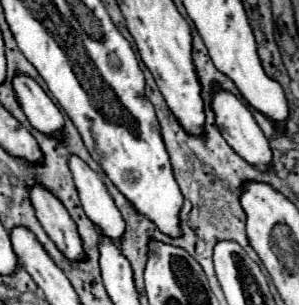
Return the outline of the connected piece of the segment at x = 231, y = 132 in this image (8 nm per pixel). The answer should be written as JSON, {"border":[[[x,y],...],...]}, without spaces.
{"border":[[[217,91],[211,103],[217,125],[225,141],[249,163],[255,167],[273,167],[269,143],[255,123],[251,111],[229,91]]]}

